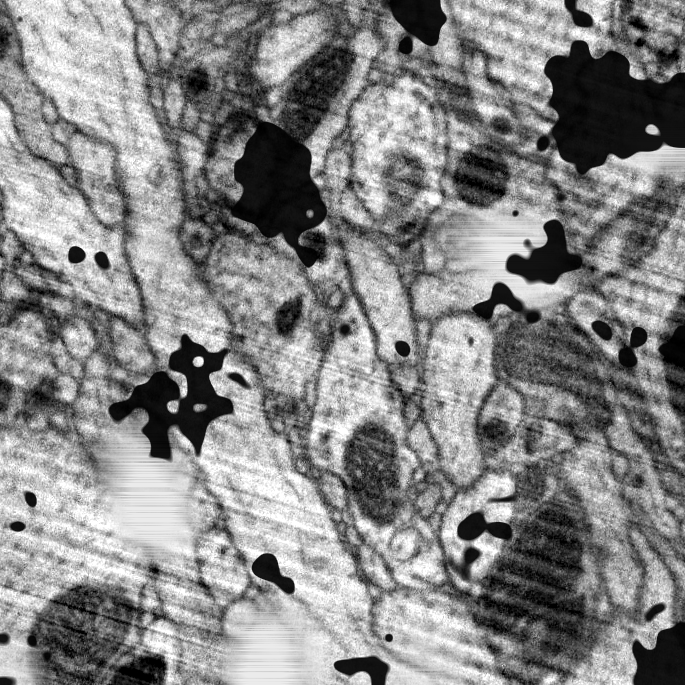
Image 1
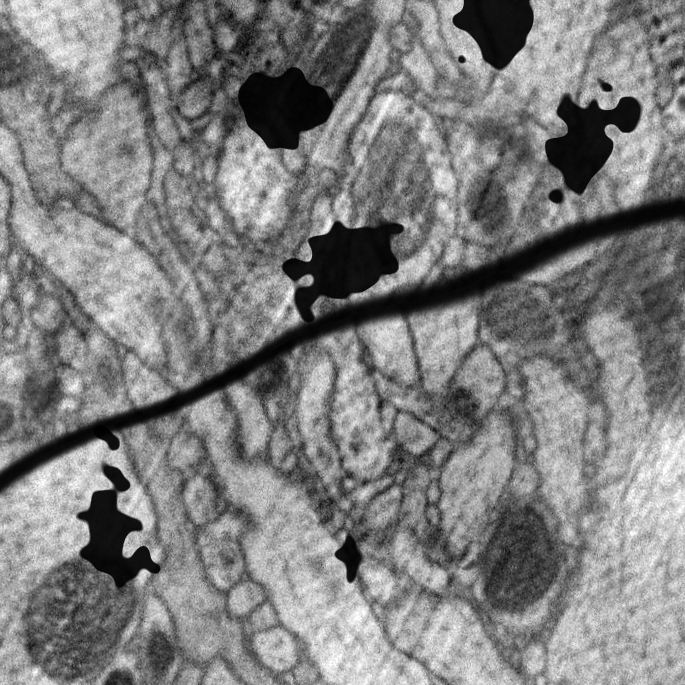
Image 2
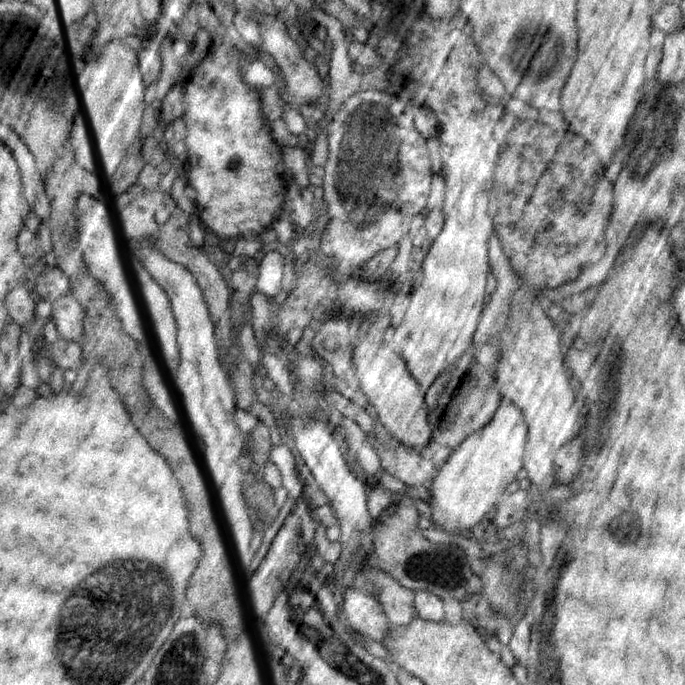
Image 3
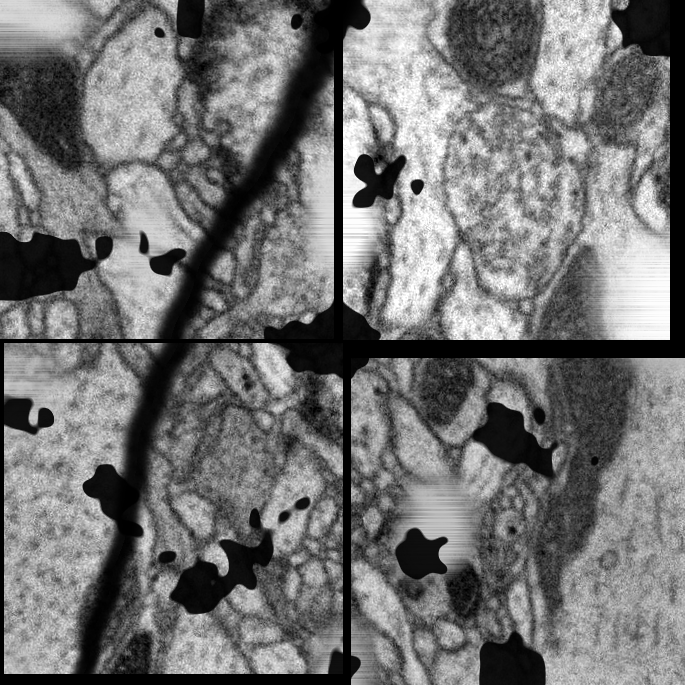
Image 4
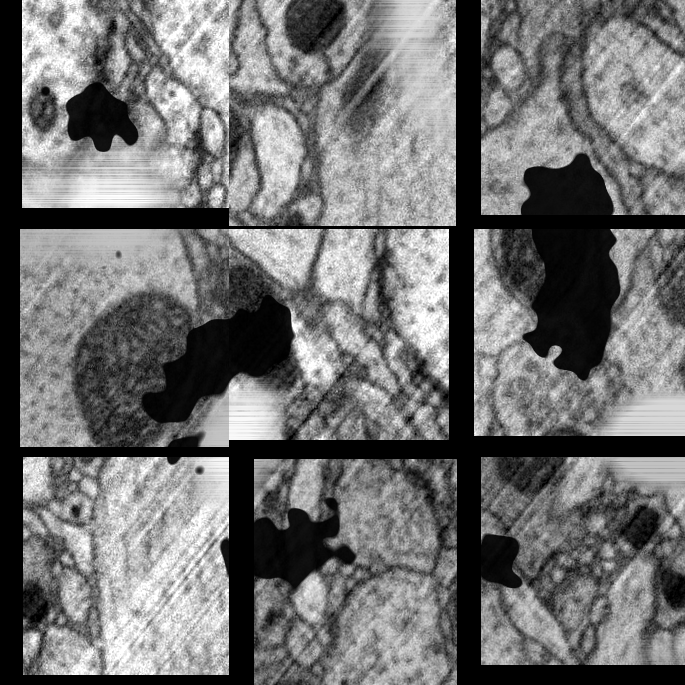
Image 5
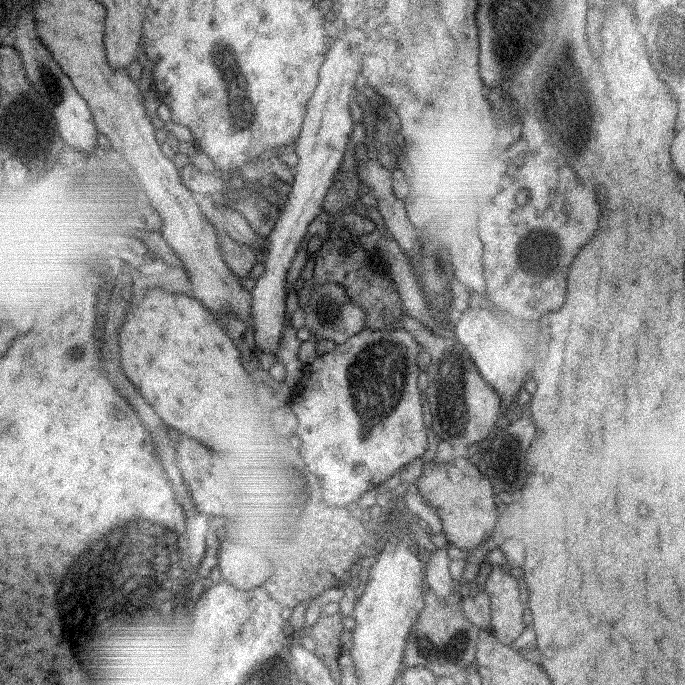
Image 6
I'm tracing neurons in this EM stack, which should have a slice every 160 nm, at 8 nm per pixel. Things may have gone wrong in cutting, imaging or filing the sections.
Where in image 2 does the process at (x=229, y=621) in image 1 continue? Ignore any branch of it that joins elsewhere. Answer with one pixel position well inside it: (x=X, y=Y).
(x=245, y=596)

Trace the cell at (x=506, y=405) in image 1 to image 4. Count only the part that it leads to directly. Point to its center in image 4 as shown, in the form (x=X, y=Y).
(x=448, y=389)

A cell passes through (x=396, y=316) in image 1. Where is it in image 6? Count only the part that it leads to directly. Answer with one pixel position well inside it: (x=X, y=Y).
(x=463, y=497)

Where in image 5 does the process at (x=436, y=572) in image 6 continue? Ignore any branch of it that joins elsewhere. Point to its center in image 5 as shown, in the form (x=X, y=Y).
(x=683, y=502)

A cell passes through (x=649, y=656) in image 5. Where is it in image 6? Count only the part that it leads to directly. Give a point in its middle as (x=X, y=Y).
(x=419, y=684)

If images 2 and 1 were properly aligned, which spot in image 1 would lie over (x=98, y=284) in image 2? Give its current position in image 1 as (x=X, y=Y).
(x=91, y=268)

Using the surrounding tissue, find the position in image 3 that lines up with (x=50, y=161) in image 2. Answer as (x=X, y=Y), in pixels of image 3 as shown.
(x=59, y=144)

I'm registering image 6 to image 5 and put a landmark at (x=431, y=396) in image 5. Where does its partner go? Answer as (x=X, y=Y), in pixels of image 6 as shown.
(x=211, y=184)

